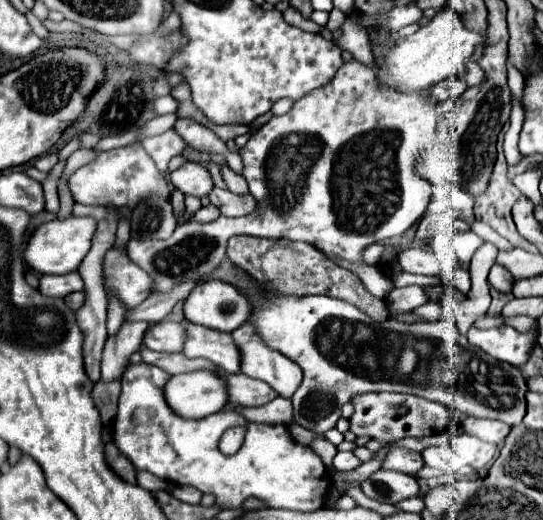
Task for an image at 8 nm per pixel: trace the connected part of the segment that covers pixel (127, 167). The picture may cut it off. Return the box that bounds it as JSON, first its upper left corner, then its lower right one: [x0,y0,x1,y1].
[68,143,170,207]

